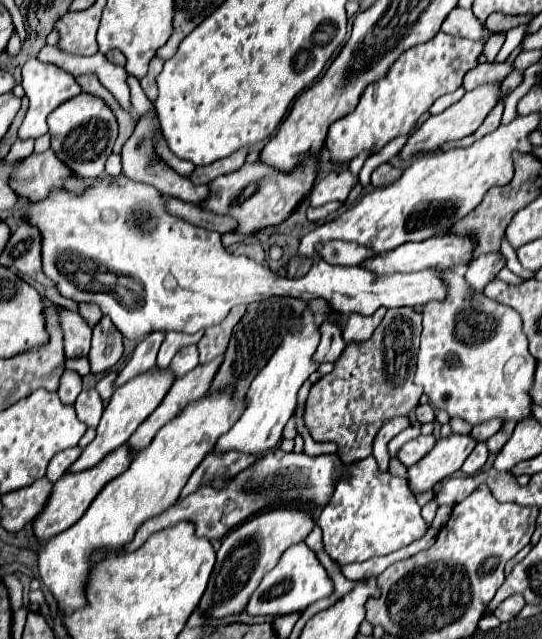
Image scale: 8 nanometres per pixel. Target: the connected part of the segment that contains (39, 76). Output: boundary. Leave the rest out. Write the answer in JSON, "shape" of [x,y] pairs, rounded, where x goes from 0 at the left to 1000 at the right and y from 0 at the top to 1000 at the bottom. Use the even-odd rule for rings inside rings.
{"shape":[[[52,92],[48,102],[41,105],[41,136],[44,136],[44,146],[48,146],[52,155],[55,155],[55,171],[52,171],[44,189],[41,189],[37,202],[33,202],[37,218],[52,218],[52,214],[55,214],[55,218],[66,218],[66,214],[89,208],[85,183],[89,183],[107,164],[114,164],[118,158],[140,152],[140,149],[151,142],[148,133],[140,130],[137,117],[129,117],[125,111],[118,111],[118,108],[111,108],[111,105],[96,102],[96,99],[77,99],[77,95],[70,95],[70,92]]]}

